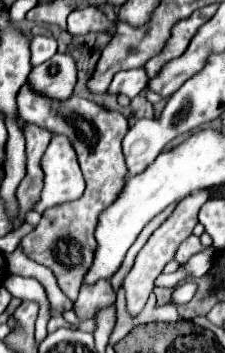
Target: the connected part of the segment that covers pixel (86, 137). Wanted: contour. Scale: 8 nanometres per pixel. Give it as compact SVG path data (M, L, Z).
M26 85L20 89L18 109L24 121L36 123L40 127L48 127L56 135L60 133L68 135L78 153L78 163L86 181L84 195L78 201L64 203L44 211L38 227L30 235L26 235L20 243L24 255L52 269L64 295L70 301L76 301L82 279L88 273L88 267L92 267L92 259L96 251L96 237L94 237L96 219L100 217L100 211L104 211L104 207L110 207L116 201L116 195L120 195L126 183L122 139L128 133L130 123L128 117L122 115L120 111L106 109L90 99L72 95L66 101L52 101L52 99L38 97Z

